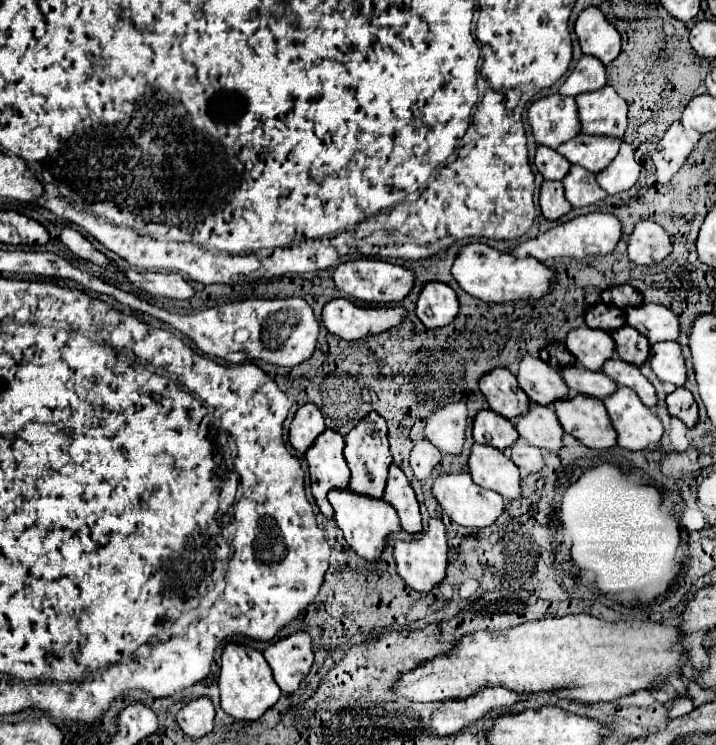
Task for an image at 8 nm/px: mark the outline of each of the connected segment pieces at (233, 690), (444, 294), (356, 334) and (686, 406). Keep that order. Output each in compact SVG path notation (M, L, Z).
M228 645L222 653L222 669L218 677L220 705L222 709L240 721L256 721L280 699L280 689L266 665L266 659L256 649L244 649L240 645Z
M426 283L416 303L416 315L428 329L440 329L458 315L458 299L454 289L444 283Z
M344 297L332 299L322 311L326 329L346 341L390 331L402 325L406 317L408 311L402 307L358 307Z
M678 387L674 393L670 393L666 403L668 403L668 411L670 411L672 417L680 419L690 429L696 425L698 407L696 407L696 401L694 401L692 393L686 387Z

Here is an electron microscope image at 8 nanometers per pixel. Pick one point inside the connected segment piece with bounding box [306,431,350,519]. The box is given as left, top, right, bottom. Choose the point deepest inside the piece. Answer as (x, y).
(328, 469)

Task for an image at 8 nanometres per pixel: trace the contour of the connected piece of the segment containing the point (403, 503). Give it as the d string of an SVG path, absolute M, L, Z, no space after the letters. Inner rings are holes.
M398 465L390 467L388 483L386 483L386 491L384 491L382 499L396 509L396 513L400 517L400 525L404 531L408 531L408 533L422 531L422 519L420 519L414 489L410 487L406 475L402 473L402 469Z

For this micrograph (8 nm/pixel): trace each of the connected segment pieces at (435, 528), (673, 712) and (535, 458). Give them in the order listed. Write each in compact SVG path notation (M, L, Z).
M430 519L428 529L420 535L420 539L408 543L408 541L396 541L394 547L394 559L398 565L398 575L406 581L406 585L418 593L430 593L432 587L440 585L446 577L446 565L448 565L448 543L444 533L444 523L440 519Z
M678 697L674 703L671 702L668 708L669 719L676 719L676 717L682 717L682 715L688 715L692 711L692 699L690 697Z
M522 437L512 445L512 449L510 449L510 459L512 459L514 465L520 469L522 475L538 473L538 471L544 467L542 449L528 445L526 441L522 441Z

